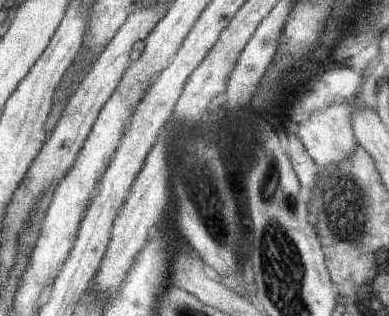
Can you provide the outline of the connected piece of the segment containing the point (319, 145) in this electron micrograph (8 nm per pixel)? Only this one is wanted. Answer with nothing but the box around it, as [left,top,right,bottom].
[296,104,358,167]

